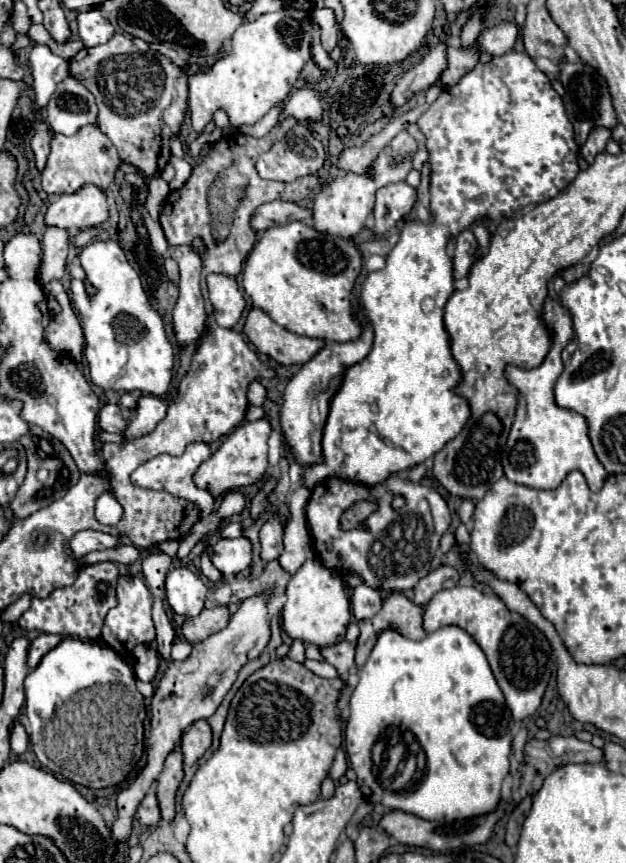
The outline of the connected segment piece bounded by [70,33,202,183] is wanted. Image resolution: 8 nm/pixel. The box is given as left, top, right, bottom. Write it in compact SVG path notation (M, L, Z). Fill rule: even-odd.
M120 33L104 45L80 49L70 61L72 77L96 97L96 127L112 141L120 159L138 169L144 183L160 175L170 161L170 141L180 135L186 119L188 79L200 71L198 63L180 67L158 51L144 53Z

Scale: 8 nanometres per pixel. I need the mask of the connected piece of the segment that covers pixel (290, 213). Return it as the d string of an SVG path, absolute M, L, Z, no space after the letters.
M270 201L260 205L254 215L252 215L252 229L256 233L262 233L270 227L280 227L280 225L288 225L292 221L304 221L310 223L312 219L312 211L306 207L300 207L296 203L288 203L288 201Z

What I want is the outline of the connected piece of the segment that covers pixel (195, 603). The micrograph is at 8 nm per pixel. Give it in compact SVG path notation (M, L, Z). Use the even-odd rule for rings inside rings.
M172 569L166 577L166 599L176 615L196 617L204 609L208 585L190 569Z

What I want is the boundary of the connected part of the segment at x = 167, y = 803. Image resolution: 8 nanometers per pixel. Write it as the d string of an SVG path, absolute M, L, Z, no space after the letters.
M172 751L166 757L164 769L156 781L156 797L158 797L164 821L172 821L176 815L174 799L176 799L176 789L180 781L182 781L182 755L180 751Z

